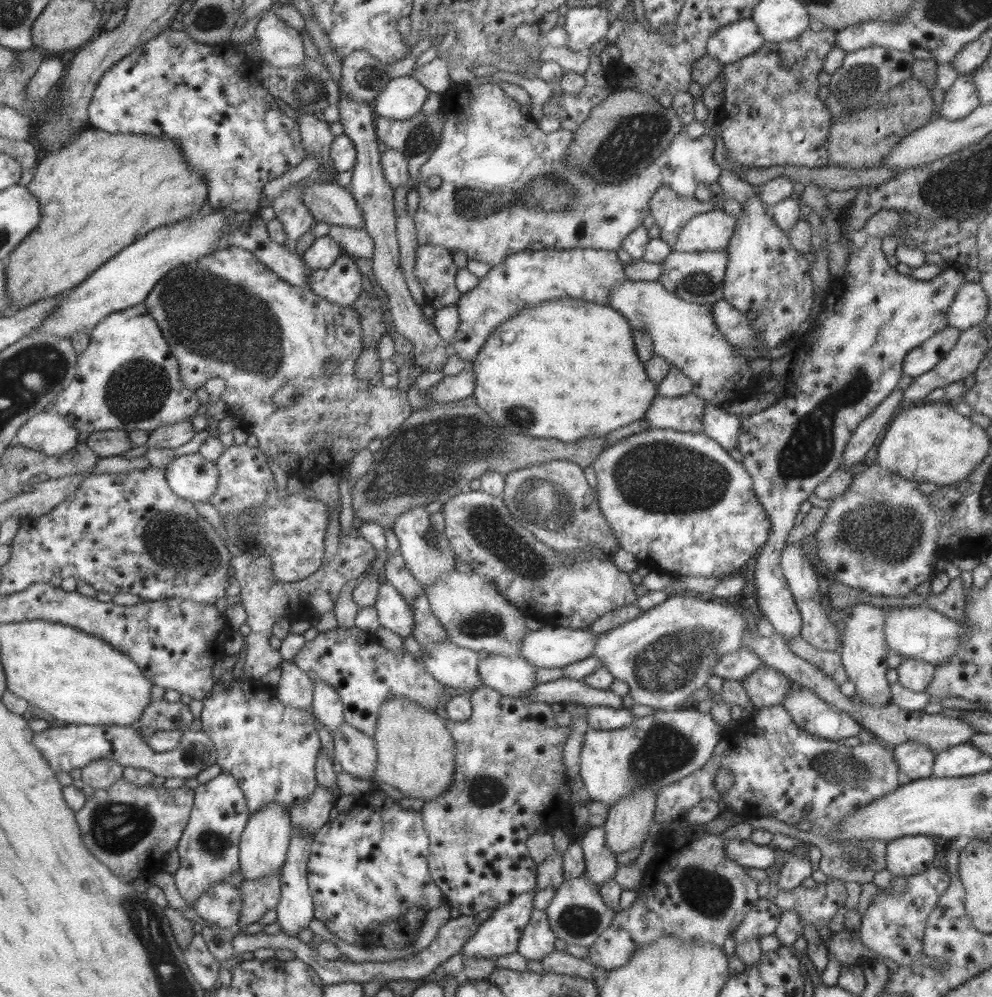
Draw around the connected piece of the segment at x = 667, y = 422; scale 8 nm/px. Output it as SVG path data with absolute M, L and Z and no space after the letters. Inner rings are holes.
M691 394L664 397L655 395L644 412L643 420L653 428L679 432L702 432L704 400Z

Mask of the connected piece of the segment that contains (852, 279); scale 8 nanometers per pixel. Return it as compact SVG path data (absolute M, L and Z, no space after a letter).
M878 209L864 221L864 224L860 229L852 229L849 231L848 235L850 236L851 244L846 271L841 275L841 278L837 278L839 288L831 288L831 290L829 290L829 296L835 300L835 302L831 302L831 312L827 310L827 296L824 296L823 300L821 300L820 315L816 317L813 325L808 331L803 334L803 336L796 339L796 346L793 347L789 353L791 356L792 367L787 373L787 376L789 376L789 382L787 382L787 394L775 401L770 407L767 407L760 412L743 416L741 418L739 430L737 431L735 448L743 456L740 463L747 471L747 474L752 478L753 493L755 494L755 497L757 497L759 504L761 504L764 514L767 515L769 525L771 525L771 528L769 528L769 536L767 536L767 540L765 540L763 547L758 551L759 556L757 556L757 560L755 560L753 586L755 586L755 596L757 596L756 606L758 606L762 616L773 626L775 633L779 634L785 642L793 642L793 640L801 638L801 617L779 566L779 556L785 547L785 539L787 539L789 532L795 526L795 516L799 513L799 505L803 501L807 501L809 495L814 493L814 488L819 482L823 482L831 472L838 468L842 457L843 447L862 419L867 418L869 414L871 414L871 411L886 396L889 396L893 389L899 386L900 379L904 378L904 375L902 374L902 362L903 357L907 352L912 348L919 346L924 340L931 338L933 334L943 330L948 325L946 317L948 308L951 306L951 301L953 301L957 289L964 281L964 273L949 267L943 269L937 274L937 276L931 278L931 280L915 280L915 278L911 278L909 275L899 275L899 273L887 263L887 260L879 247L881 246L881 240L883 240L885 236L894 236L898 230L906 230L905 221L901 219L901 216L893 211L893 209Z

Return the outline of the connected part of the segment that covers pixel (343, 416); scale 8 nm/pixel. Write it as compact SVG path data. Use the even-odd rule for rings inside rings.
M227 246L211 251L208 255L200 256L191 264L182 264L178 267L170 268L169 271L155 282L154 287L151 288L151 292L147 294L147 298L142 304L147 307L147 312L159 327L160 333L167 341L171 354L177 361L180 383L185 388L194 391L197 388L201 388L210 378L217 377L224 380L226 389L219 395L219 398L228 406L230 416L239 418L242 421L242 430L255 436L258 442L257 447L259 447L259 450L261 450L266 458L272 458L288 477L295 476L304 484L313 480L318 472L326 472L330 462L341 464L341 462L344 463L346 460L351 460L352 456L358 450L365 449L373 438L381 440L389 436L413 410L407 403L407 394L400 388L384 388L379 384L368 388L367 383L369 380L357 380L354 377L354 364L363 348L360 341L360 316L357 316L356 310L352 306L333 305L311 293L306 286L293 286L281 280L275 273L271 272L266 266L263 266L252 252L244 248ZM331 357L339 359L340 363L334 372L326 372L324 364ZM285 385L295 387L299 398L291 406L277 408L272 403L271 395L274 394L277 388L284 387Z

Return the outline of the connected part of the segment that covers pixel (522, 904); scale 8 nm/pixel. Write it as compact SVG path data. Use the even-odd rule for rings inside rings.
M534 887L529 892L519 893L509 902L494 909L493 914L478 924L471 938L468 938L460 948L462 958L475 958L476 956L480 956L481 958L489 959L515 952L519 937L529 920L530 912L533 910L531 899L536 892L537 888Z

